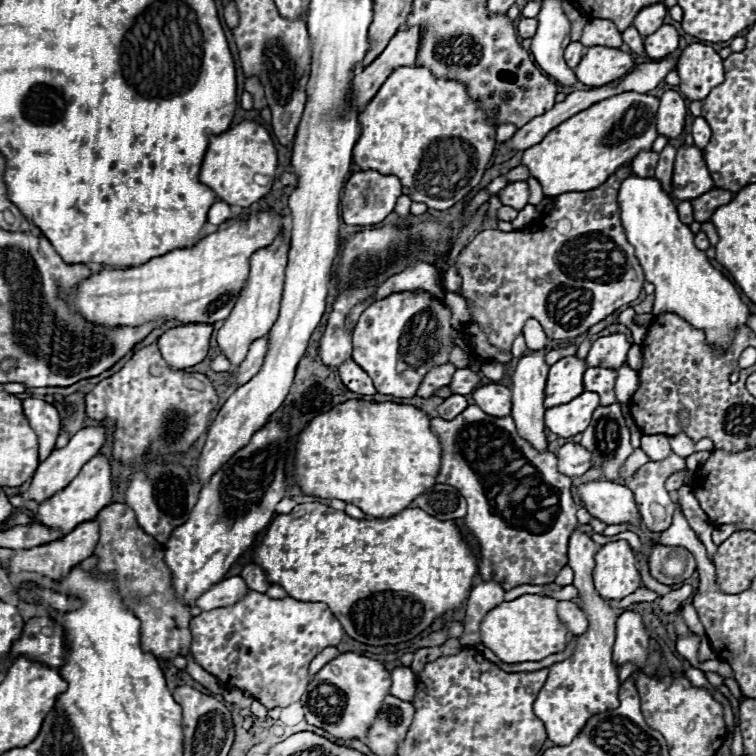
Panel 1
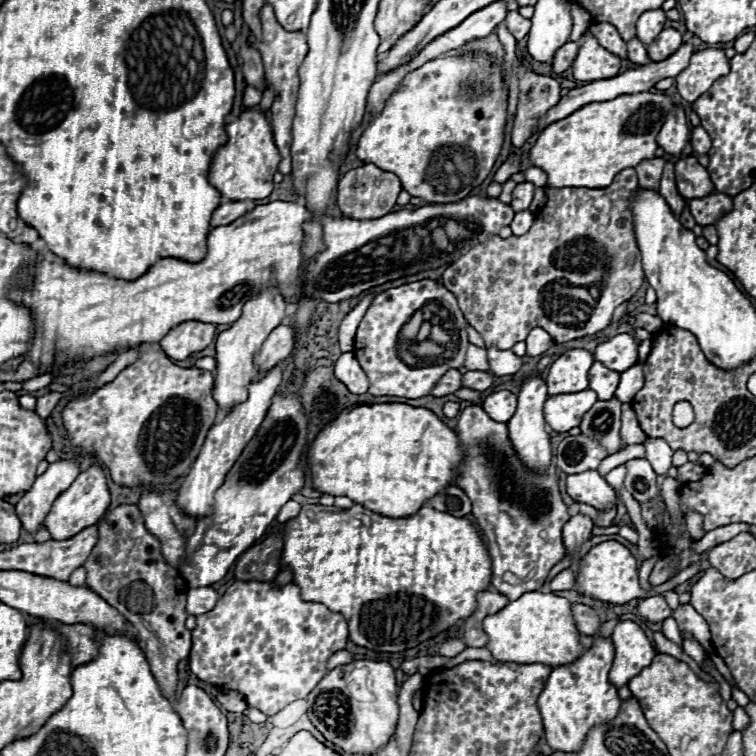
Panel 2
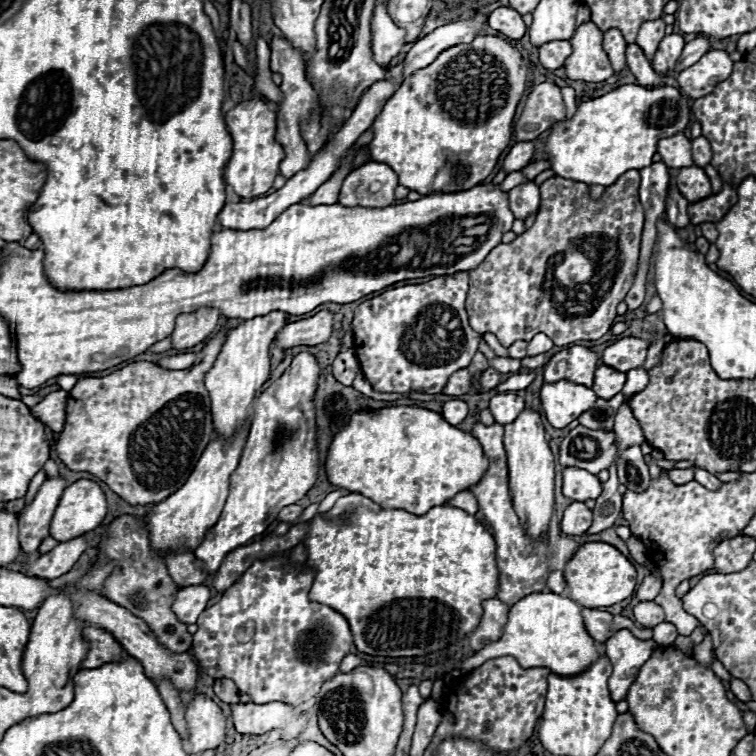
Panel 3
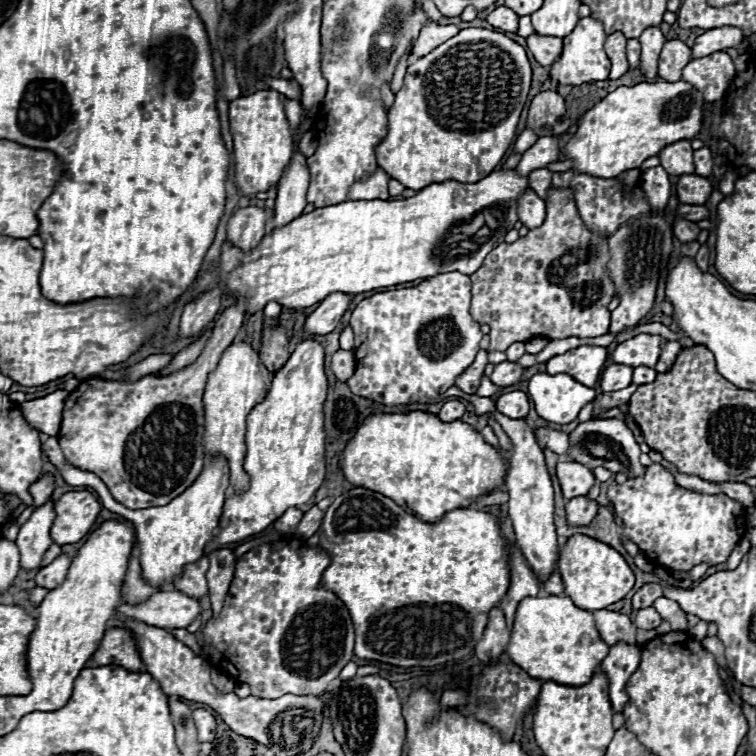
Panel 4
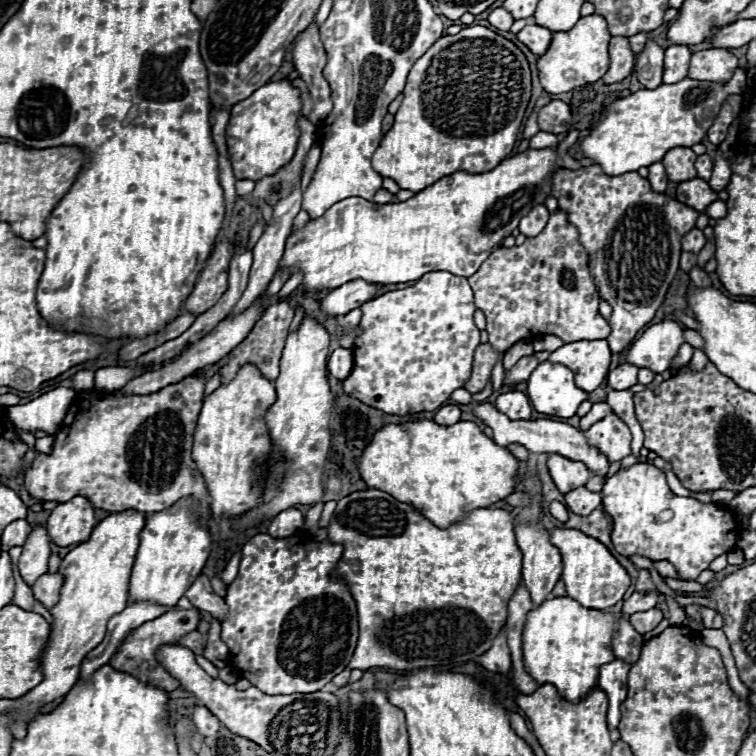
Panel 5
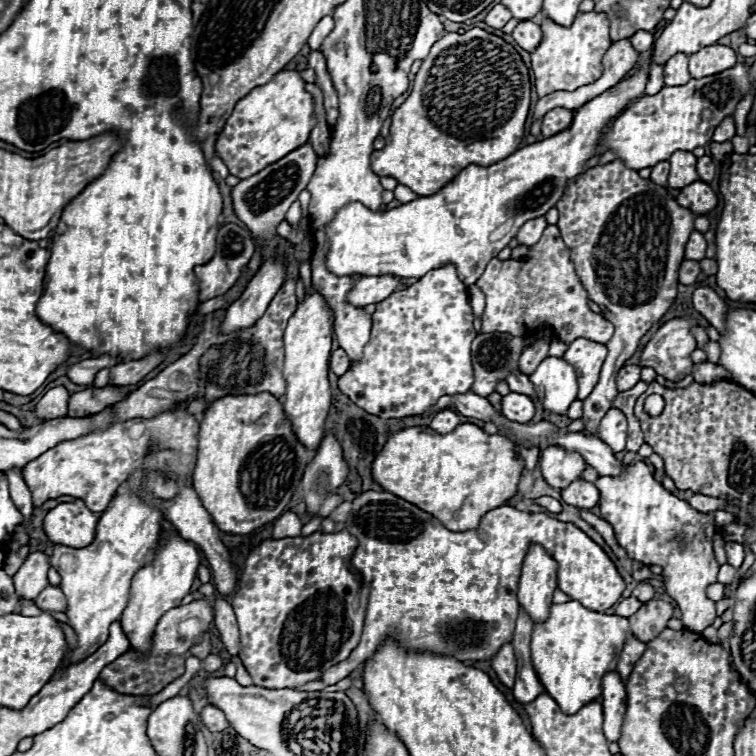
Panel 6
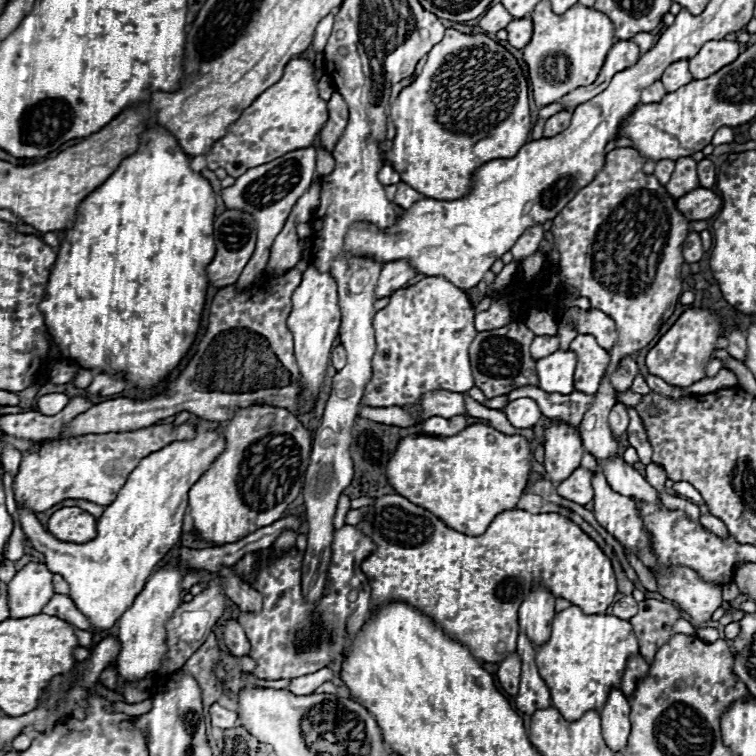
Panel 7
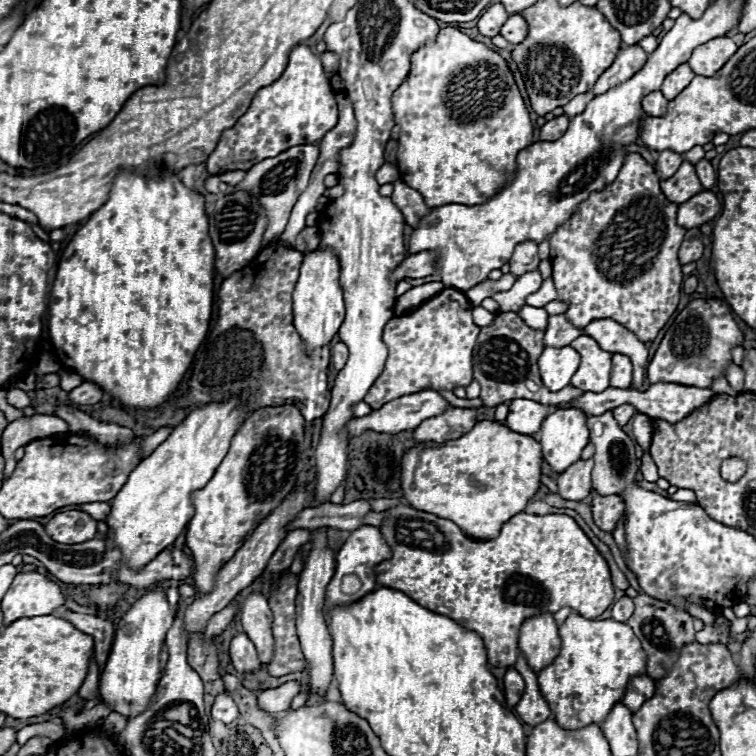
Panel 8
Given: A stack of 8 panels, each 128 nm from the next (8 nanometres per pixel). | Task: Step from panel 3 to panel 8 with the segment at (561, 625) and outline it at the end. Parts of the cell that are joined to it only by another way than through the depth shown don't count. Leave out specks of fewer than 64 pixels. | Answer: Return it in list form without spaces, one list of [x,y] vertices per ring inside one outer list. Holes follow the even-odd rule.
[[[572,614],[558,628],[562,648],[554,664],[538,674],[538,686],[554,712],[556,722],[566,730],[580,730],[588,724],[602,724],[618,704],[630,680],[646,674],[646,654],[632,628],[616,620],[590,620]]]

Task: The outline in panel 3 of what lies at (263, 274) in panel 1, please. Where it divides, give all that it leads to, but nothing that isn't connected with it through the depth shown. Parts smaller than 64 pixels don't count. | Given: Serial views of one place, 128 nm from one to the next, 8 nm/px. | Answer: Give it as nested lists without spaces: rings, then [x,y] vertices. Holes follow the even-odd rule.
[[[274,310],[264,316],[246,320],[238,328],[228,332],[226,342],[224,342],[214,366],[210,368],[210,372],[206,372],[206,378],[204,378],[206,390],[210,394],[210,402],[212,402],[210,412],[212,412],[212,424],[214,424],[216,436],[220,436],[224,440],[232,440],[234,432],[238,432],[238,428],[242,428],[242,424],[246,424],[248,408],[250,408],[256,392],[270,378],[268,346],[274,340],[276,332],[280,328],[284,328],[284,324],[286,324],[286,312]]]

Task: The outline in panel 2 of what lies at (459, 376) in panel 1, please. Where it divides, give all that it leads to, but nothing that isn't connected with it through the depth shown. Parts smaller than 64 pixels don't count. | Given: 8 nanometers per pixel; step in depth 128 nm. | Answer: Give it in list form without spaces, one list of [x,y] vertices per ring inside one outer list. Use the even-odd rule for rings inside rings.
[[[470,370],[464,374],[462,382],[464,382],[464,388],[472,388],[472,390],[488,390],[492,386],[492,374],[490,372],[482,372],[482,370]]]

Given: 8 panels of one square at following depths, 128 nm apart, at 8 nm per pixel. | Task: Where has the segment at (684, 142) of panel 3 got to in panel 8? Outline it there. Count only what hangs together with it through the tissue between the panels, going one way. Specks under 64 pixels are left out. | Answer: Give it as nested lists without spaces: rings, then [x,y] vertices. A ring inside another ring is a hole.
[[[682,162],[678,172],[666,180],[662,180],[662,192],[670,202],[682,204],[682,200],[690,200],[694,192],[702,192],[702,184],[694,172],[694,166],[690,162]]]

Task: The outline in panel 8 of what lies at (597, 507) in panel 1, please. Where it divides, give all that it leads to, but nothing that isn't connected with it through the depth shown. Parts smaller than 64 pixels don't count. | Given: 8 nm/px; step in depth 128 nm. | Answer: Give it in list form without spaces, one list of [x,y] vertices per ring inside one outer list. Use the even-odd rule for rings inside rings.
[[[558,408],[552,414],[546,416],[542,430],[540,430],[542,438],[542,454],[544,460],[552,466],[554,472],[564,472],[570,464],[574,464],[580,458],[582,448],[588,444],[588,426],[586,426],[586,414],[578,408]]]

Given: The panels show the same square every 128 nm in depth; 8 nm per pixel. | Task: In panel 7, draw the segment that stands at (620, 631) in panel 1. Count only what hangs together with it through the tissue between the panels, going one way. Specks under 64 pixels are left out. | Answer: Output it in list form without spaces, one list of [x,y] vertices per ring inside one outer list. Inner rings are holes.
[[[612,690],[604,708],[600,710],[602,734],[612,752],[622,752],[630,736],[630,704],[620,690]]]

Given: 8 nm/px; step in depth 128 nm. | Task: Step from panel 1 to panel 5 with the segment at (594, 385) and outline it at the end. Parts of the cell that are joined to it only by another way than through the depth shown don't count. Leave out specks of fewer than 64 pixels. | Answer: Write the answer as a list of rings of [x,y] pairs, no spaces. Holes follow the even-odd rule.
[[[620,364],[608,374],[608,386],[612,390],[628,390],[638,384],[638,368],[632,364]]]

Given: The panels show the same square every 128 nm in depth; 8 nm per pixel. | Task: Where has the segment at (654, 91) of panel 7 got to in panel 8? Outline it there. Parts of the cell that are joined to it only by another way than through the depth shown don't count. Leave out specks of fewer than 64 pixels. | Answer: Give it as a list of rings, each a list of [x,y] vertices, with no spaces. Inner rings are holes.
[[[652,92],[642,100],[642,108],[648,116],[664,116],[666,106],[668,106],[668,100],[662,96],[662,92]]]

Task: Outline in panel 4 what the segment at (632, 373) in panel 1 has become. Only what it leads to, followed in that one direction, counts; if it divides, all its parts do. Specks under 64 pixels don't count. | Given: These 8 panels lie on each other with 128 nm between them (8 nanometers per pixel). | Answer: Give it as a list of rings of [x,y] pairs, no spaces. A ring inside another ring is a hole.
[[[638,366],[634,368],[634,384],[642,386],[642,384],[650,384],[650,380],[656,380],[656,370],[654,368],[646,368],[646,366]]]

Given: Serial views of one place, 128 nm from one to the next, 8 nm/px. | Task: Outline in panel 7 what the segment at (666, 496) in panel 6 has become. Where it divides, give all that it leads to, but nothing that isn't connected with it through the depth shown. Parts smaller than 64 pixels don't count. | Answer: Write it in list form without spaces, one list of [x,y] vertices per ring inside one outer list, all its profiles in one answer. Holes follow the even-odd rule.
[[[596,472],[594,478],[592,478],[592,488],[594,488],[594,516],[598,520],[598,524],[602,528],[606,528],[624,548],[632,550],[644,566],[654,566],[656,568],[656,556],[652,554],[650,550],[650,540],[648,540],[648,534],[642,526],[642,518],[638,516],[638,510],[636,510],[636,500],[634,498],[626,498],[626,496],[620,496],[618,492],[614,492],[604,474],[602,472]],[[690,568],[662,570],[658,590],[664,598],[680,604],[680,608],[690,614],[694,628],[702,628],[700,624],[708,622],[712,612],[722,604],[720,586],[700,580]]]

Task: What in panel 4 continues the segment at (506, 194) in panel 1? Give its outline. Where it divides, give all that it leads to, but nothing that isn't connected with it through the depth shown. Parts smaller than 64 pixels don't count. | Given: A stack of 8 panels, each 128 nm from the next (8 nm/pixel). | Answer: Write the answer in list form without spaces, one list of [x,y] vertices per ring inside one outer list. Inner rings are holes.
[[[528,190],[520,196],[520,208],[518,208],[518,216],[520,222],[530,230],[530,228],[538,228],[538,224],[542,224],[542,220],[546,218],[546,202],[542,198],[536,196],[536,192]]]

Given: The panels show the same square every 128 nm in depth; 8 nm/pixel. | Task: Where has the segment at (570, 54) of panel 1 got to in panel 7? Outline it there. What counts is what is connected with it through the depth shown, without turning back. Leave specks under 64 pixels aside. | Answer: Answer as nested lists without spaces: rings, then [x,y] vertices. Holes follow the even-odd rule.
[[[530,18],[512,20],[506,26],[506,32],[508,32],[508,42],[514,48],[524,48],[530,42],[530,38],[532,38],[532,20]]]

